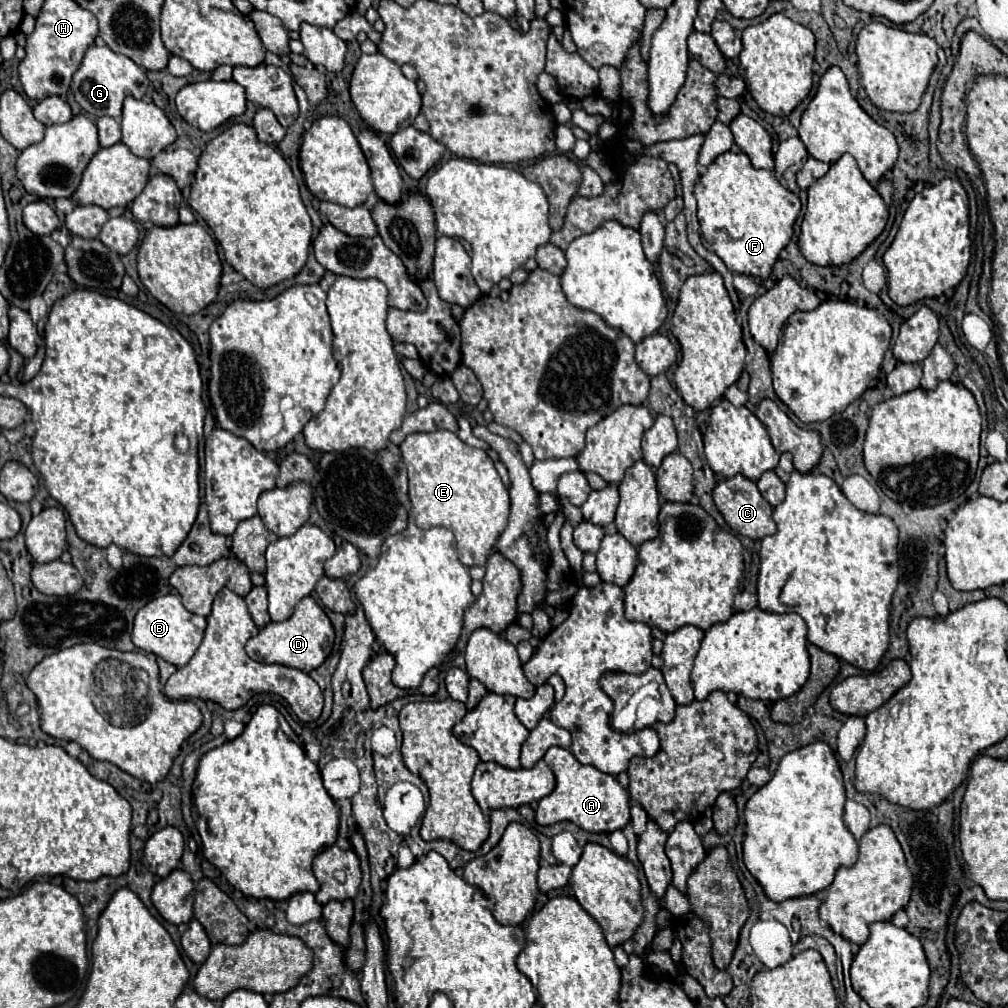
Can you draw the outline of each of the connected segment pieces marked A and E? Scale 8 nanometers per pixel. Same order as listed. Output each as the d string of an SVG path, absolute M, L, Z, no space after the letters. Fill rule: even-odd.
M552 746L544 760L556 774L556 788L548 796L538 802L536 808L536 822L542 826L556 824L556 822L574 822L582 830L588 832L614 832L622 830L630 822L630 802L628 792L618 784L618 780L610 774L596 770L594 766L580 764L572 752L566 748Z
M450 430L408 434L400 444L402 460L408 468L412 516L418 528L444 526L454 532L458 558L464 566L484 566L494 542L504 532L510 512L508 488L502 484L490 456L464 444Z

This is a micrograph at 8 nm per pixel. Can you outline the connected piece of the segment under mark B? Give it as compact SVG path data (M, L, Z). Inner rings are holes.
M166 594L162 598L150 600L146 606L138 610L132 630L132 642L140 650L152 652L154 656L164 658L174 666L186 666L204 638L204 628L206 628L204 616L188 612L178 594Z

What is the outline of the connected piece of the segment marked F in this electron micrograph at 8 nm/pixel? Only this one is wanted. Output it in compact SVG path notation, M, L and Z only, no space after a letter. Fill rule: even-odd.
M744 152L720 154L700 176L694 196L698 200L704 248L714 252L730 272L768 278L780 250L792 238L794 222L800 214L800 198L784 188L774 172L756 170Z

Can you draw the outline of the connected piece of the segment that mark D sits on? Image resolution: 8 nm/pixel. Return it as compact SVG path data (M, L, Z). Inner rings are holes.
M306 596L300 600L300 604L296 606L294 614L288 620L270 622L258 632L258 636L250 638L246 644L246 654L262 664L282 664L298 668L302 672L312 672L328 658L332 646L334 646L334 628L328 616L312 596Z

